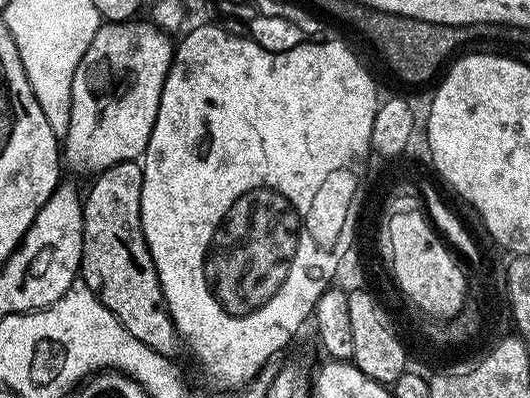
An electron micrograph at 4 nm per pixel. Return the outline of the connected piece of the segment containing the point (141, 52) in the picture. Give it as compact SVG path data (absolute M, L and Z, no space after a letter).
M148 20L114 21L102 24L91 47L83 51L79 67L75 67L75 79L71 83L71 123L63 138L63 161L66 166L81 173L96 175L115 163L137 161L144 158L145 148L151 139L155 119L161 102L163 83L173 66L175 45L170 34Z

